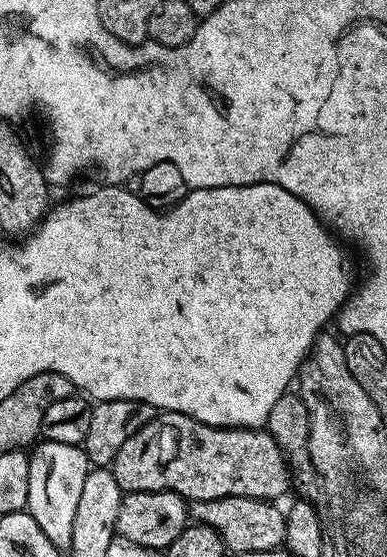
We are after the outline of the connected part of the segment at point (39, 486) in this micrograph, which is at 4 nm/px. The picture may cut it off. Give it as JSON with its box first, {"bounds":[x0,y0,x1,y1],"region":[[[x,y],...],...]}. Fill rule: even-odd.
{"bounds":[28,441,88,537],"region":[[[42,441],[29,452],[29,456],[30,501],[28,510],[37,518],[40,529],[44,529],[46,535],[68,537],[72,533],[72,521],[76,518],[76,505],[84,489],[84,477],[88,470],[86,452],[79,445],[60,445],[60,441],[51,443]]]}

